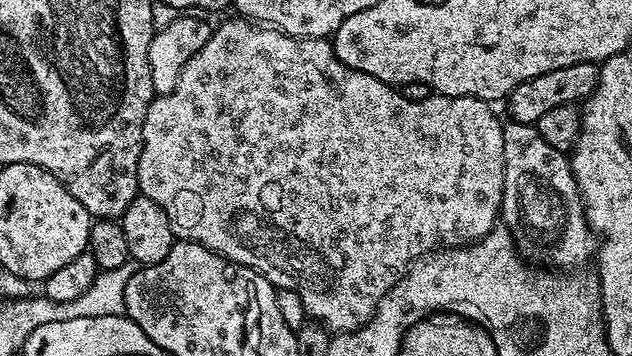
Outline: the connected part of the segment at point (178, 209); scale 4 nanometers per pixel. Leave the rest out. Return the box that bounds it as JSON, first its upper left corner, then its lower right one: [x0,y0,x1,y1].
[137,18,505,334]

